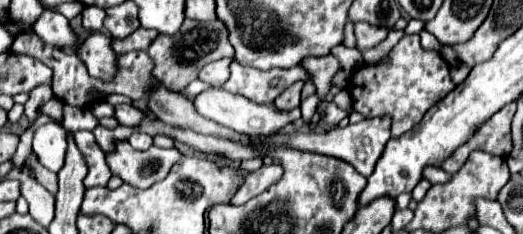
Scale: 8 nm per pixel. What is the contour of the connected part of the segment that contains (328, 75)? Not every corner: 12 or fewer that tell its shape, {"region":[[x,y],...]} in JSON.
{"region":[[332,54],[306,58],[300,66],[326,100],[340,62]]}

